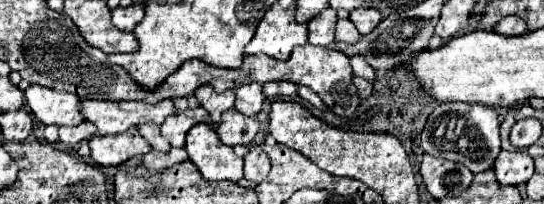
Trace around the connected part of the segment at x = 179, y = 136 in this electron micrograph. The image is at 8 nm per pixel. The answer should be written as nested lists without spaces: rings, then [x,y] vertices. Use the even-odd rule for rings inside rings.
[[[202,106],[194,108],[194,110],[184,110],[184,112],[178,112],[170,118],[166,118],[166,122],[160,126],[160,134],[170,142],[170,146],[174,148],[182,148],[184,146],[184,138],[188,134],[188,130],[196,124],[208,124],[208,126],[214,126],[210,122],[210,116],[206,114],[206,110]]]

